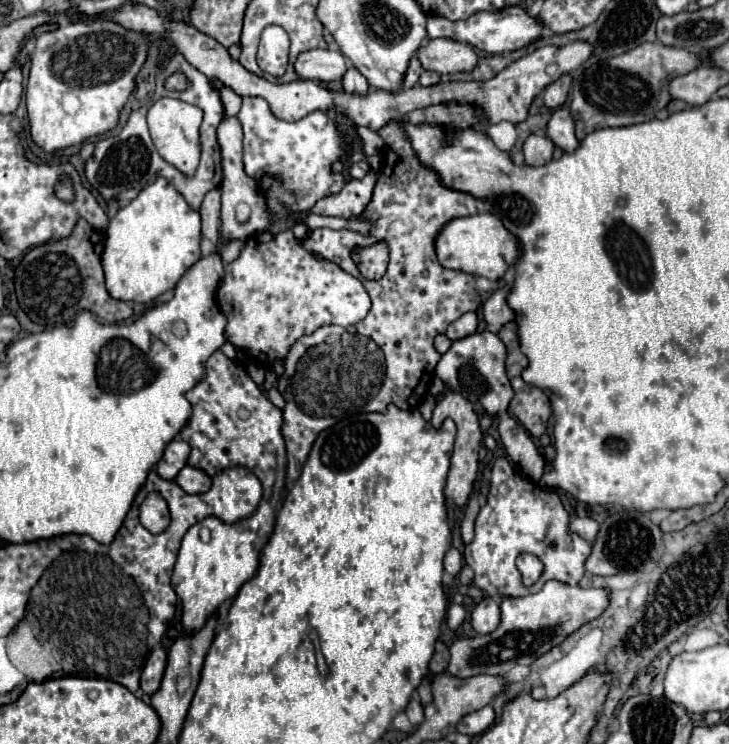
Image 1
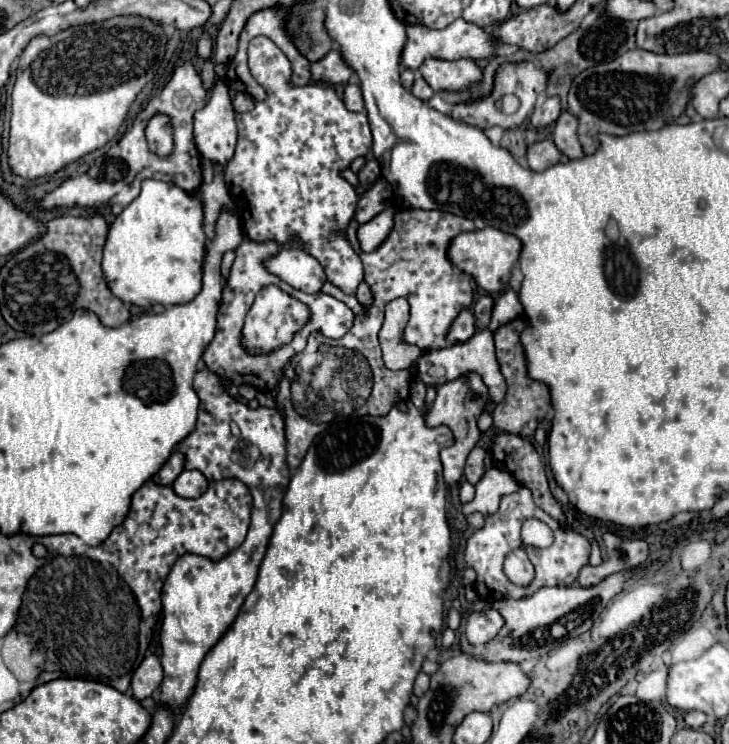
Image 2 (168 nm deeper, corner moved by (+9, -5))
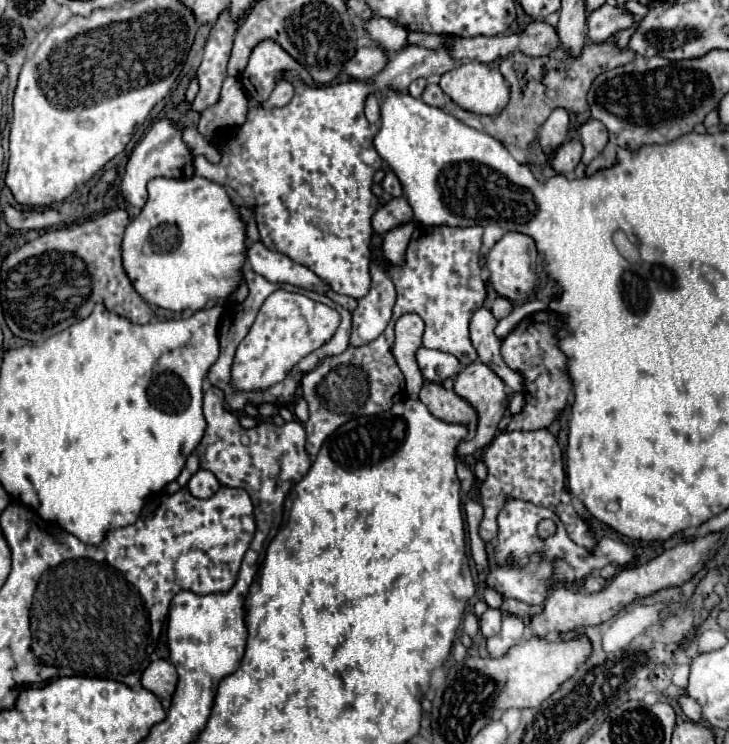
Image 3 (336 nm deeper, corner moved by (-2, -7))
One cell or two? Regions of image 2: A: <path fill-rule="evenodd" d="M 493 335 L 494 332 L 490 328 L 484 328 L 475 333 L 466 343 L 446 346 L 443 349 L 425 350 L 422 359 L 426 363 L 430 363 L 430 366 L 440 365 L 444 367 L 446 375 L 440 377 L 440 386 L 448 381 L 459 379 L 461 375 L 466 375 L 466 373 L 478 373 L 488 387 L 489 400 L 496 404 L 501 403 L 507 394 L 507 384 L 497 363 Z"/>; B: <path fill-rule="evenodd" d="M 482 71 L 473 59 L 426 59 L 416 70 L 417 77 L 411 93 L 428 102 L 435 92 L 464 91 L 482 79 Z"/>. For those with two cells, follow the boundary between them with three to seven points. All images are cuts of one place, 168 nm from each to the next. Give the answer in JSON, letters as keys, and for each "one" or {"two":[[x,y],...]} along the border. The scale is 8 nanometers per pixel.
{"A":"one","B":{"two":[[417,73],[426,82],[435,91]]}}

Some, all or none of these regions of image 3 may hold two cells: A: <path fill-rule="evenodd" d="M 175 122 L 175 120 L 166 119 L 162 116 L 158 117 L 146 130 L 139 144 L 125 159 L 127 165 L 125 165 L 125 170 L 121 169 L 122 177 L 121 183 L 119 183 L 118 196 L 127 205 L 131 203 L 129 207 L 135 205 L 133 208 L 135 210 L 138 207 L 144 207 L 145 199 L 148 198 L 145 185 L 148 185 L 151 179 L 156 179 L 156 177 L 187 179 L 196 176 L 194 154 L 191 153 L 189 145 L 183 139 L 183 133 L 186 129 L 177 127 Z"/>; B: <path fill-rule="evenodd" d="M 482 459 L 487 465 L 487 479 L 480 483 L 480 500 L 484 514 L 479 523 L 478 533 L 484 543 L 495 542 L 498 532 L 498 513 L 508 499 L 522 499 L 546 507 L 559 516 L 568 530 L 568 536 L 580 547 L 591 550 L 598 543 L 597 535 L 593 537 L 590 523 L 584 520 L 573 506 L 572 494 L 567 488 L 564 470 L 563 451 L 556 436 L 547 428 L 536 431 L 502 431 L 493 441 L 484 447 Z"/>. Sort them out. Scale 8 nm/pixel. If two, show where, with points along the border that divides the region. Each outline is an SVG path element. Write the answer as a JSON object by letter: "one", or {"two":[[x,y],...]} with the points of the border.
{"A":"one","B":"one"}

